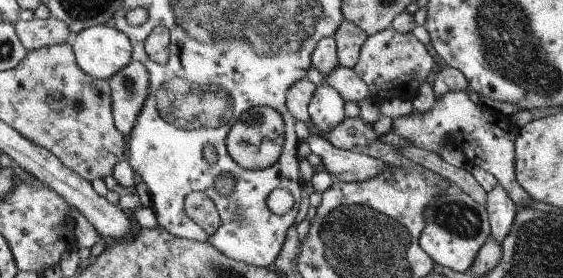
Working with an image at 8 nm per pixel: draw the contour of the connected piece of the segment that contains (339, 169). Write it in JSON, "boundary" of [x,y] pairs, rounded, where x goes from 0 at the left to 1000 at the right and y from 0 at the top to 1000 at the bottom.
{"boundary":[[[549,478],[540,514],[545,514],[552,550],[567,565],[575,615],[584,626],[588,647],[597,644],[600,655],[648,651],[648,644],[663,644],[666,629],[673,629],[687,608],[684,586],[670,579],[664,565],[590,529],[574,493],[567,493],[560,478]]]}

